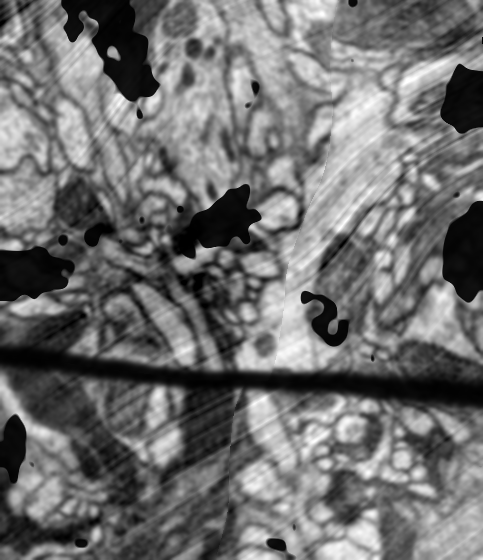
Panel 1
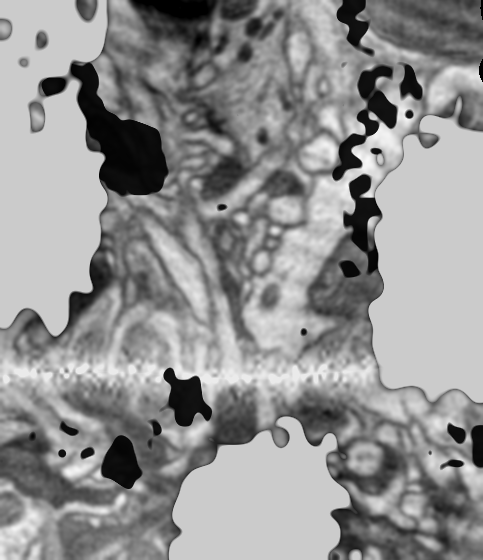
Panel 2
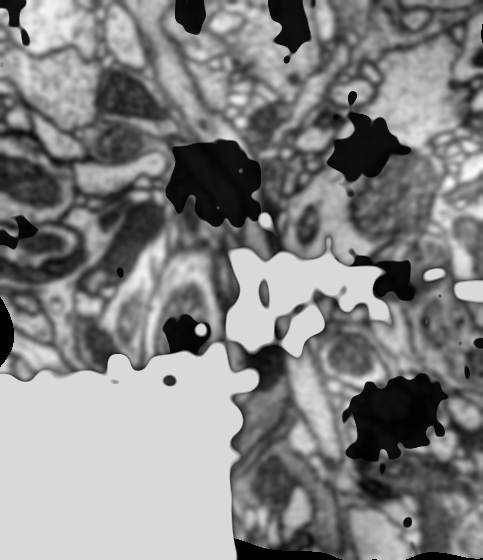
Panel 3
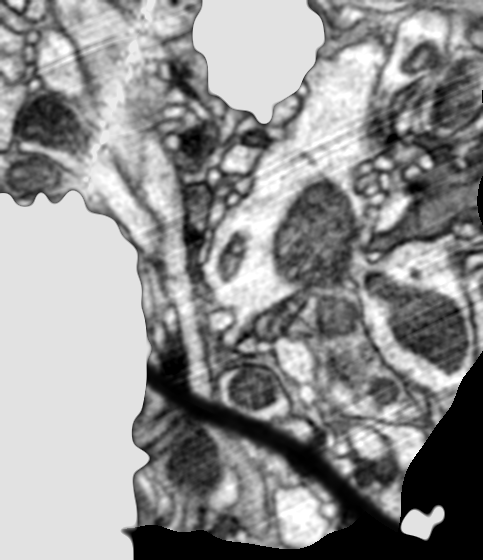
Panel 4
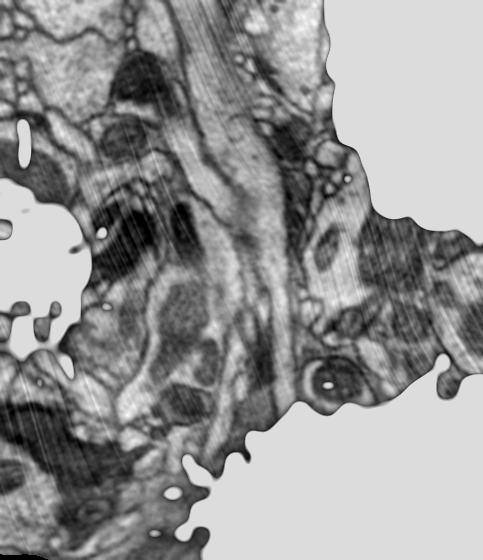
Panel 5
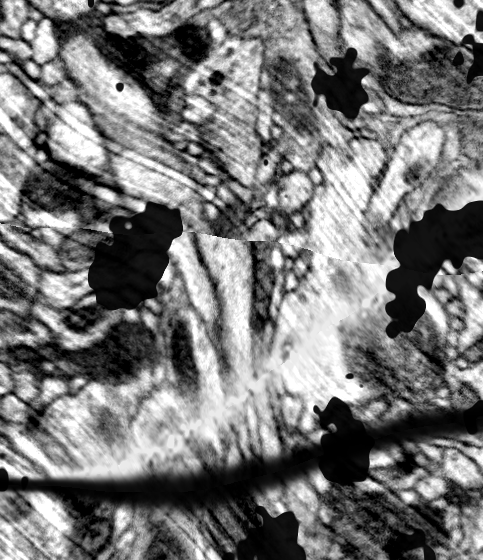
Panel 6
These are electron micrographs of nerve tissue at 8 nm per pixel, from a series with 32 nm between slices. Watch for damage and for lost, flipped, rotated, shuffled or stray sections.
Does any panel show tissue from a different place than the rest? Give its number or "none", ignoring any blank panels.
none

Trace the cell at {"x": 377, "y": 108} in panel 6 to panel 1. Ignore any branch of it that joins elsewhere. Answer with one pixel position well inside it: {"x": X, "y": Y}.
{"x": 326, "y": 118}

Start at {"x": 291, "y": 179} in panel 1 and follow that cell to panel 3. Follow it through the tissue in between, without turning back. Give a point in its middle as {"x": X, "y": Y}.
{"x": 370, "y": 73}

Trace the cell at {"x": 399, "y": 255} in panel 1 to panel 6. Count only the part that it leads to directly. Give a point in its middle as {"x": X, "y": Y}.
{"x": 480, "y": 311}

